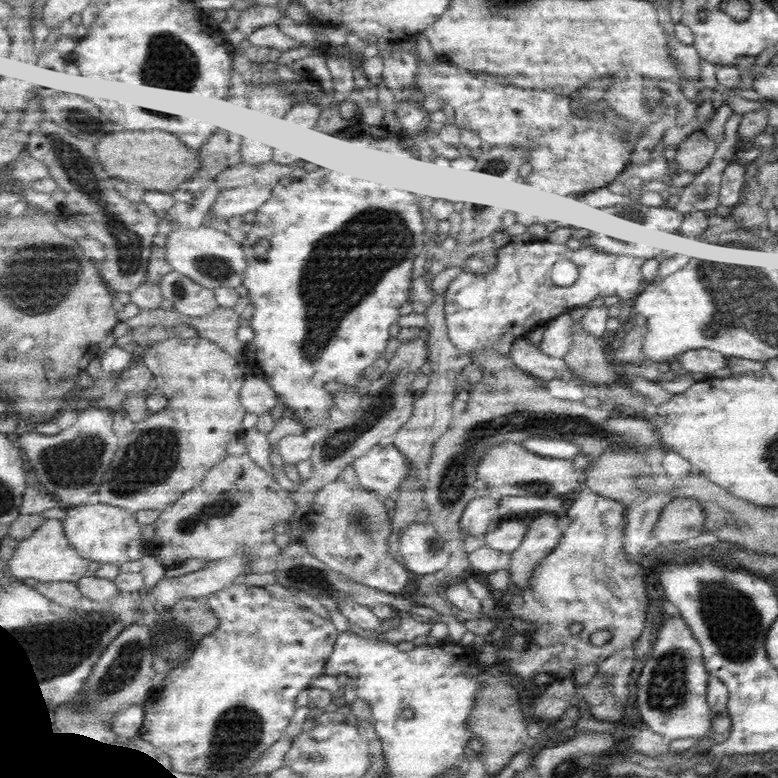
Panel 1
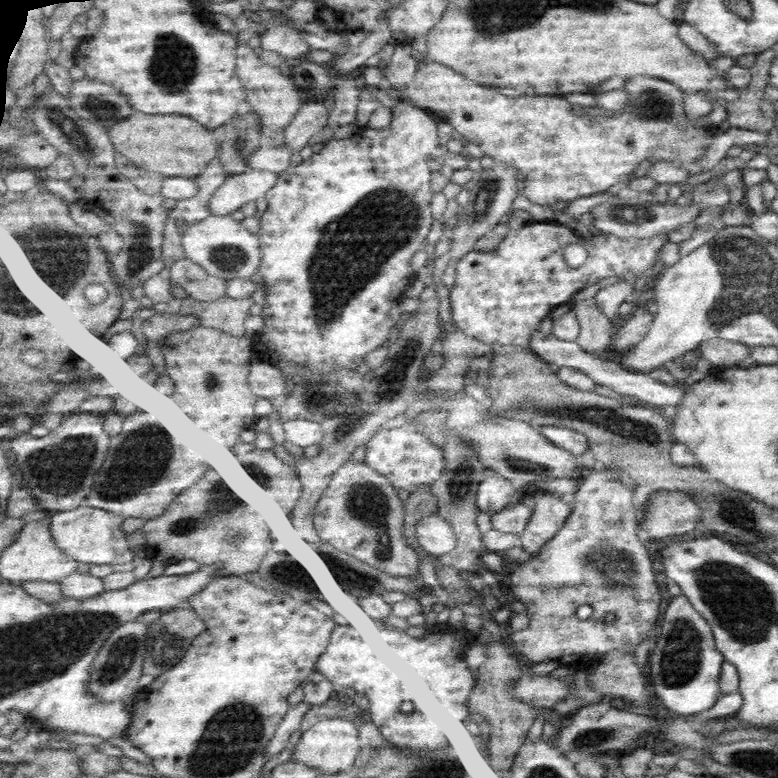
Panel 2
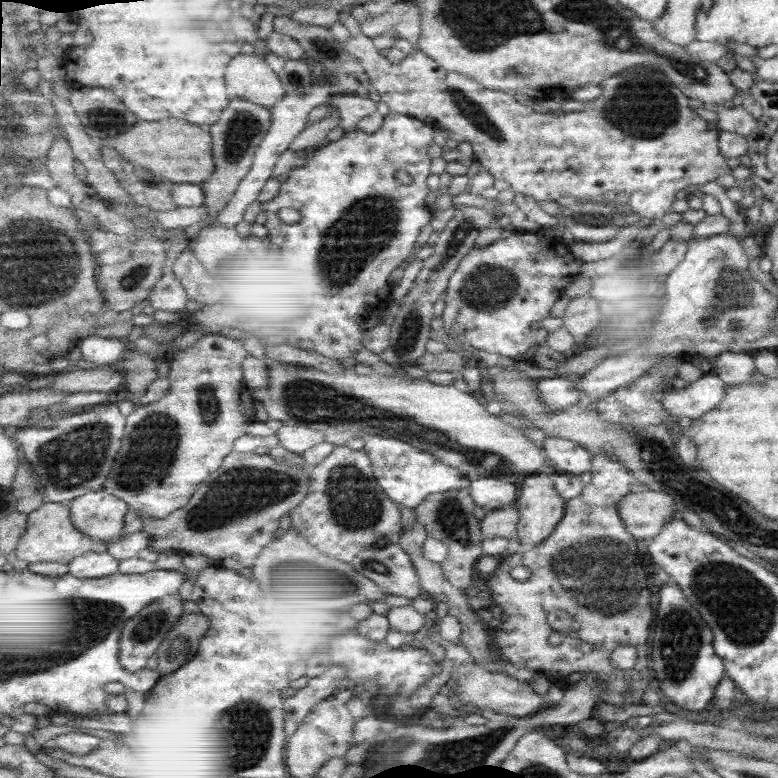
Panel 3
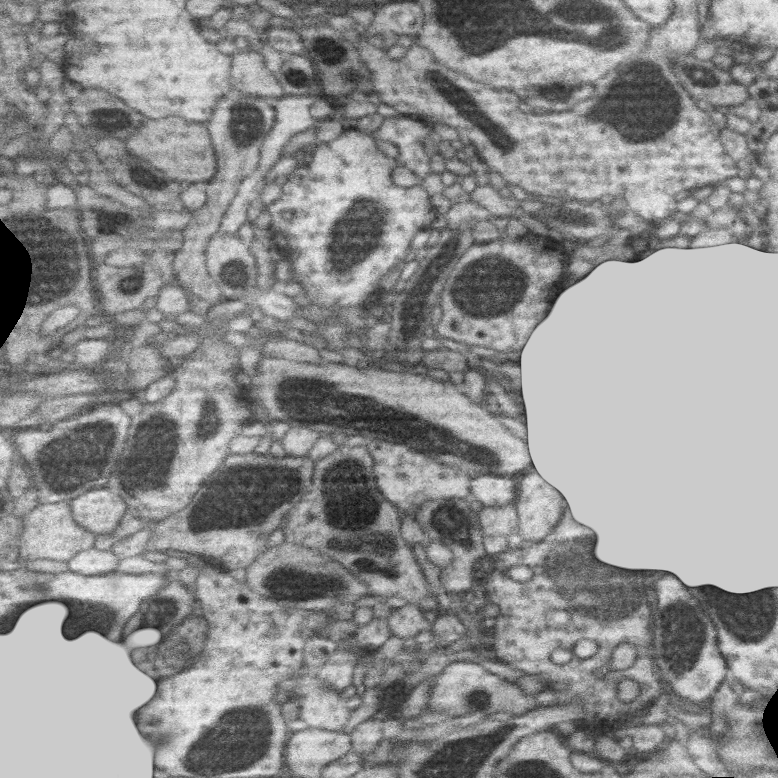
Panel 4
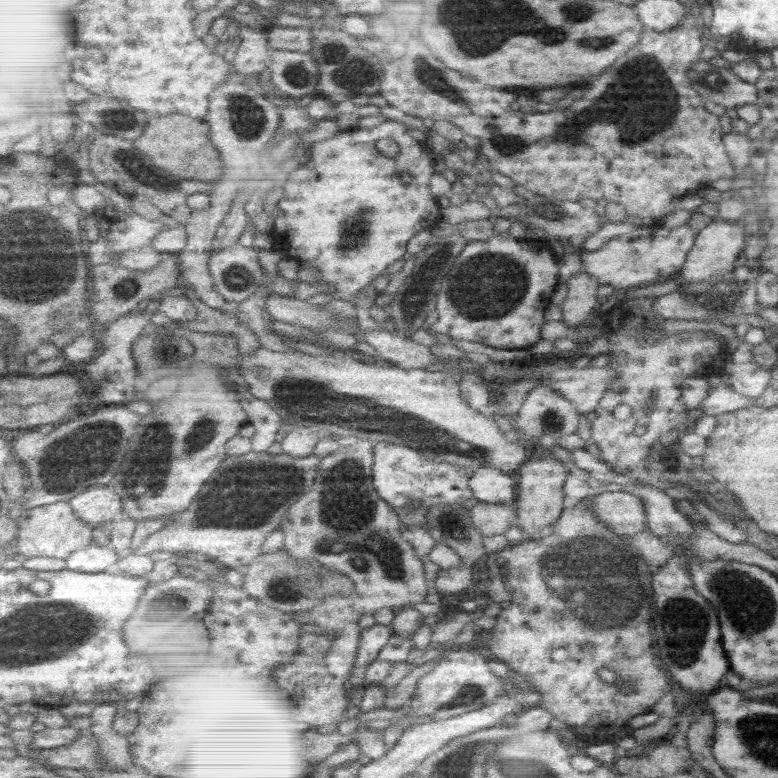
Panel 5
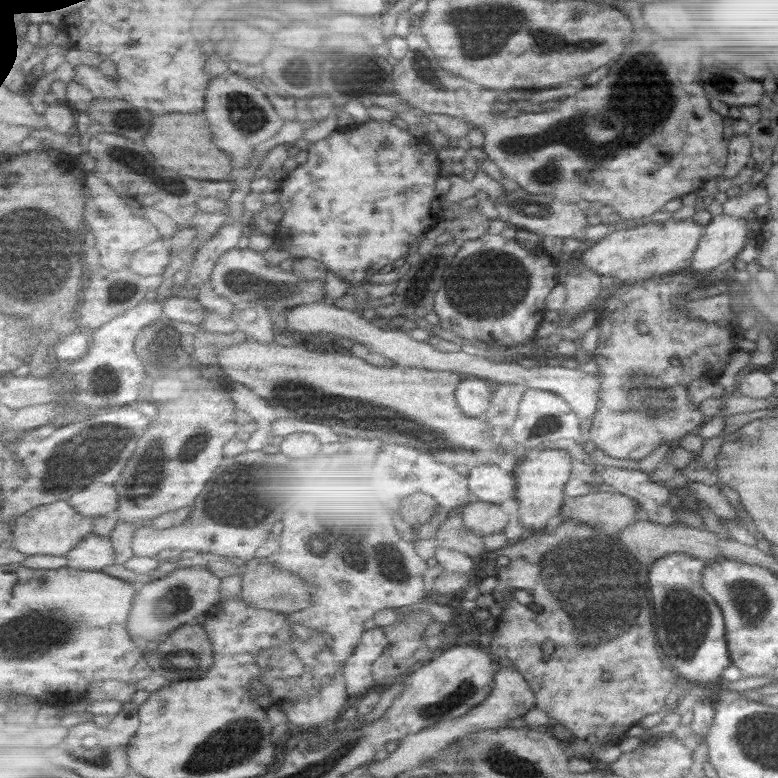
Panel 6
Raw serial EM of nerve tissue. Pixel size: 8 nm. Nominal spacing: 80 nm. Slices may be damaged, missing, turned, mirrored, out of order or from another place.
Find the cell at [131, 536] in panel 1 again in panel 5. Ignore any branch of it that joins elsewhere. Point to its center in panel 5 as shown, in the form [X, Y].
[99, 506]

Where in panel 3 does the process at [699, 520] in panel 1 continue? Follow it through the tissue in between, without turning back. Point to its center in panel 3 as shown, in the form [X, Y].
[646, 514]

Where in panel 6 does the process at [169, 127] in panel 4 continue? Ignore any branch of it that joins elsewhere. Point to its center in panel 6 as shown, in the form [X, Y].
[184, 143]

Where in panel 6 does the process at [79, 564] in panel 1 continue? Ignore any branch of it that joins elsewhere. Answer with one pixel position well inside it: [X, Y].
[57, 529]

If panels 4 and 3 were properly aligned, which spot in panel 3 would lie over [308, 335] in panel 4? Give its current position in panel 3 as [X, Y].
[308, 335]

